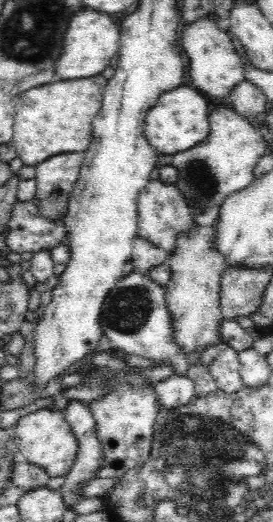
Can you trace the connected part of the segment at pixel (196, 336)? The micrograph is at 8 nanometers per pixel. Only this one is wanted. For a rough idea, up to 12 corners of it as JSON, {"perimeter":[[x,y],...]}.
{"perimeter":[[216,215],[194,218],[167,259],[165,297],[186,353],[222,343]]}

